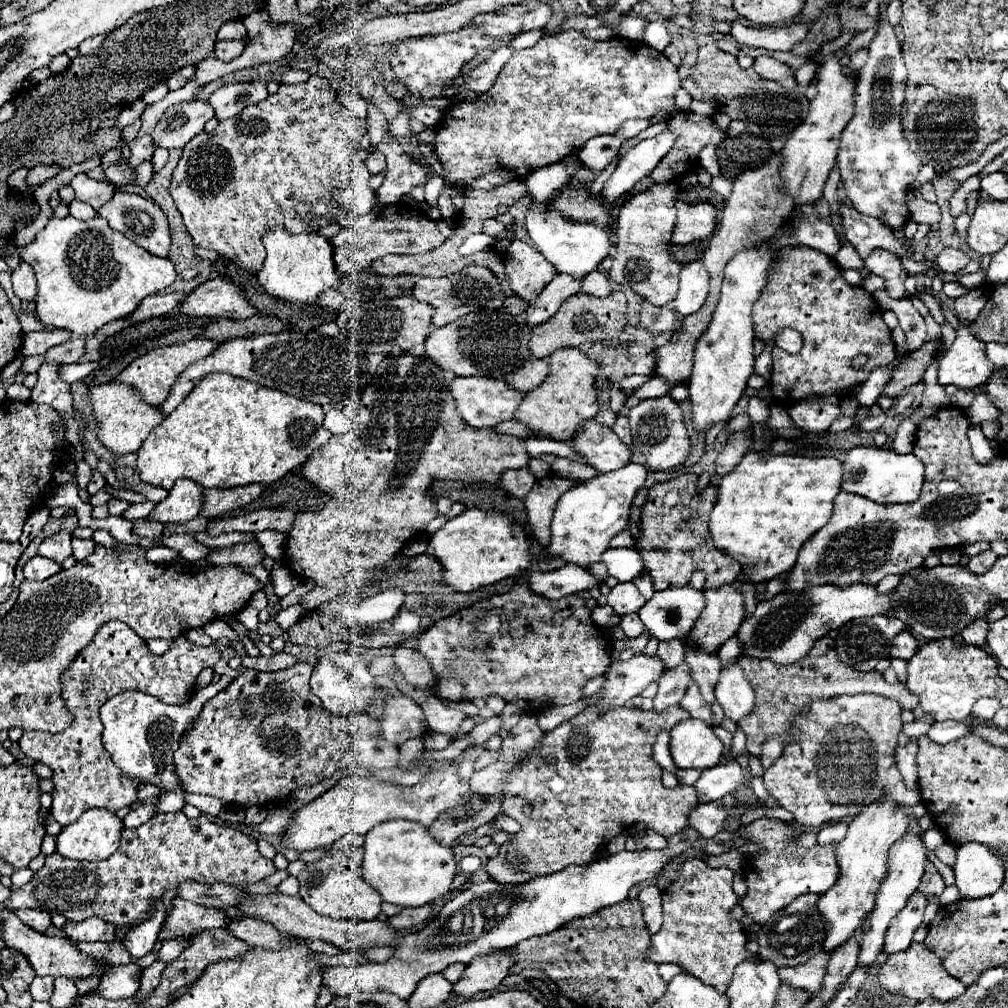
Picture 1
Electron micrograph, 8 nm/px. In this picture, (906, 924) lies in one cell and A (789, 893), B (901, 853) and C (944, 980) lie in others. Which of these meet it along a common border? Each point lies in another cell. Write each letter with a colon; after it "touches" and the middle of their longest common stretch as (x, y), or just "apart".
A: apart
B: touches (893, 918)
C: touches (899, 951)

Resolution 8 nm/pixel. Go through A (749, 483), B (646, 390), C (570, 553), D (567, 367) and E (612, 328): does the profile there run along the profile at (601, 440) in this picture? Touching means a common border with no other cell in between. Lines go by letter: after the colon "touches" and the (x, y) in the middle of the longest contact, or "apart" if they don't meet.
A: apart
B: apart
C: touches (616, 469)
D: touches (578, 427)
E: apart

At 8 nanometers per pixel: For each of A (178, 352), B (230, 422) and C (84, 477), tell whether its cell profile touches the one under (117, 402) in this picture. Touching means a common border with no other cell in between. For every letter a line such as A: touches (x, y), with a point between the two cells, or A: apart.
A: touches (138, 391)
B: touches (148, 434)
C: apart

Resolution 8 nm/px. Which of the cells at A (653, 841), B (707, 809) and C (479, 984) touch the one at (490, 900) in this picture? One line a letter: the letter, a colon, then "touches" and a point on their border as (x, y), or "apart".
A: touches (655, 848)
B: touches (694, 830)
C: touches (486, 955)

